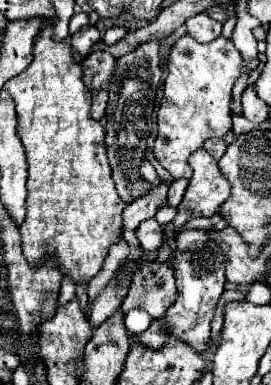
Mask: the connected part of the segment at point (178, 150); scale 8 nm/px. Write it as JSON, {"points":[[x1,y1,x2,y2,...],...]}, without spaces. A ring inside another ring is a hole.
{"points":[[182,36,168,58,168,78,164,82,164,98,158,110,158,138,154,142,154,158,176,178,190,180,192,168,188,156,208,138,220,138,232,128,230,100,232,86,238,80,244,60,232,40,218,36,208,44]]}

